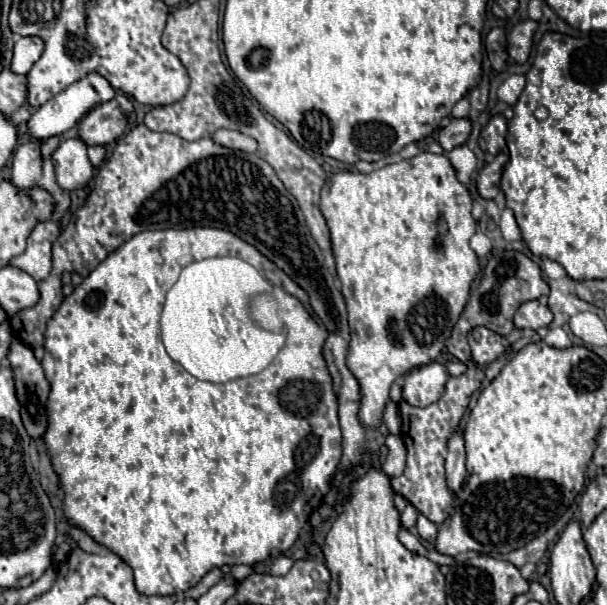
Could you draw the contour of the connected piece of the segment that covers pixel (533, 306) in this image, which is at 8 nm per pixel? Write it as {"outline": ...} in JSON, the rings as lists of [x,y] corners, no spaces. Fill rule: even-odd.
{"outline":[[[531,300],[519,306],[517,314],[515,314],[515,326],[517,328],[531,328],[531,330],[539,330],[543,326],[549,326],[553,320],[551,310],[541,304],[539,300]]]}

